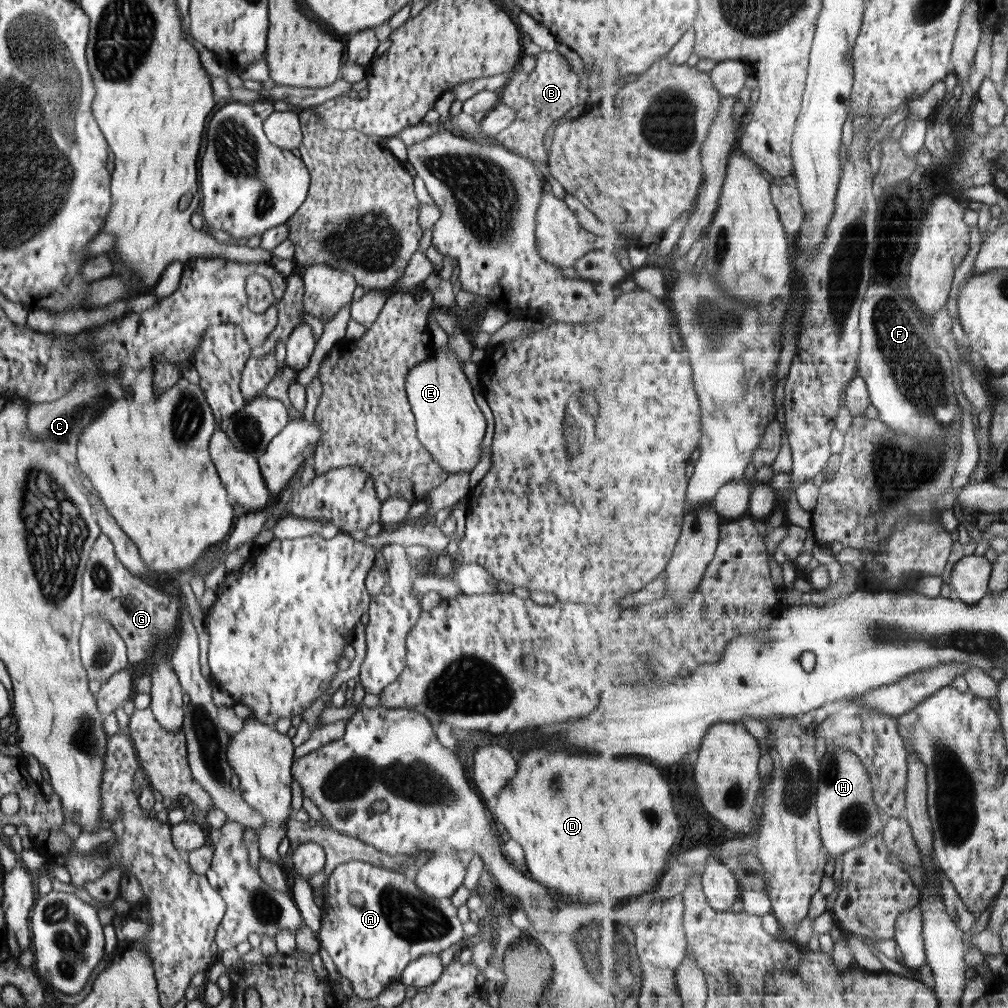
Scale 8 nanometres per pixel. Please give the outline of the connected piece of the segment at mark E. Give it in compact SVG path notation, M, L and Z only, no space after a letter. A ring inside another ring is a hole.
M454 348L434 350L431 356L408 372L405 389L413 415L416 436L432 458L448 472L468 472L478 464L486 419L476 404L472 385L464 374Z

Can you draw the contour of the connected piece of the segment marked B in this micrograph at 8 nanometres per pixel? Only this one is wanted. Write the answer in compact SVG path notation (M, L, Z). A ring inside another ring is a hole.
M557 50L541 52L537 56L536 66L530 74L526 74L520 67L510 76L510 81L500 89L502 105L512 108L517 113L516 119L506 129L496 133L495 142L508 148L532 162L546 162L547 153L544 147L546 130L553 122L564 118L572 108L585 109L589 94L588 89L582 88L581 80L585 77L582 71L569 66L568 60L561 56Z

